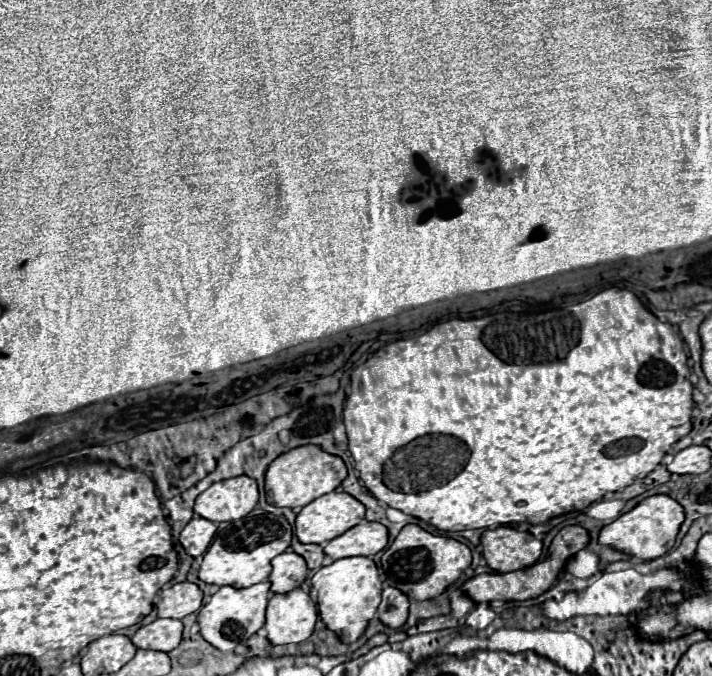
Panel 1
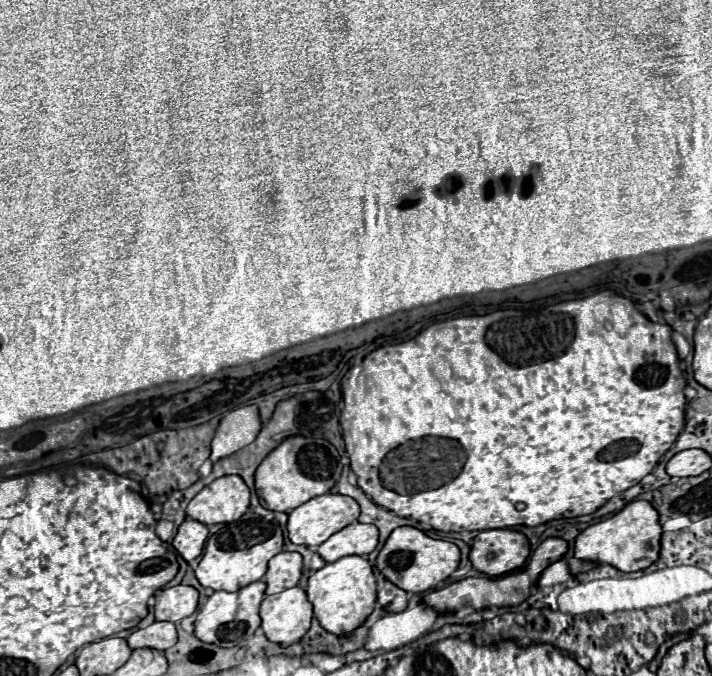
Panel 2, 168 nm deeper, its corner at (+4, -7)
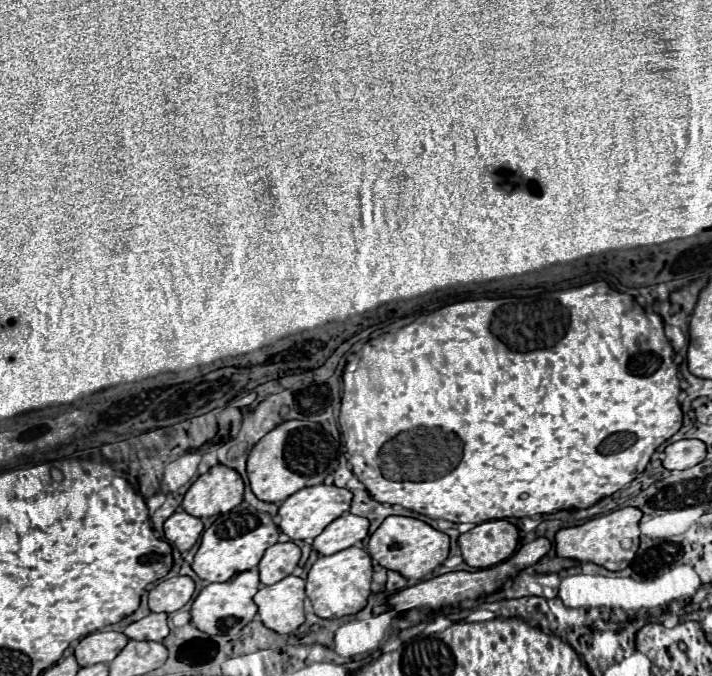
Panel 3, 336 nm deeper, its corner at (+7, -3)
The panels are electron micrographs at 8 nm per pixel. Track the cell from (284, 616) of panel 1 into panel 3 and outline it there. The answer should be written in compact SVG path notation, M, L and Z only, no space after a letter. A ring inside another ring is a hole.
M293 574L259 588L253 600L259 606L261 622L277 634L291 634L305 622L305 582Z

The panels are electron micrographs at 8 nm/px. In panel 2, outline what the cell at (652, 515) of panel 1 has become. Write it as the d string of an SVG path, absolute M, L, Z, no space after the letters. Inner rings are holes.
M632 500L620 512L588 526L574 544L574 556L598 564L616 566L622 572L638 572L650 568L660 558L662 526L658 510L646 500Z

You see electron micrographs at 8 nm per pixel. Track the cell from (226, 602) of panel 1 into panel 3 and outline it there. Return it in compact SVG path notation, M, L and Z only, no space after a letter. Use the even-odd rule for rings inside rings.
M257 568L239 572L227 582L209 584L197 594L197 598L191 604L191 622L205 634L237 634L257 614L257 606L253 602L257 590L259 590Z

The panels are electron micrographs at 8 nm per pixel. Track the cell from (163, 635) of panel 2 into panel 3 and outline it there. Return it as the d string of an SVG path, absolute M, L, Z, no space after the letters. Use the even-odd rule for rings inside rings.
M151 612L149 616L129 624L123 634L131 640L157 640L161 642L167 634L169 634L169 626L167 626L167 614L155 614Z

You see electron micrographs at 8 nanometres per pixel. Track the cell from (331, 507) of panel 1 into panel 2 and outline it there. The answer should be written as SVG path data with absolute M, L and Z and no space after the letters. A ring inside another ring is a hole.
M324 494L324 496L316 496L308 502L304 502L302 506L298 506L296 510L290 512L288 516L288 538L294 544L302 544L308 548L318 548L322 542L326 542L332 534L340 532L342 528L350 526L352 522L356 522L360 516L360 506L356 504L356 500L342 496L342 494Z

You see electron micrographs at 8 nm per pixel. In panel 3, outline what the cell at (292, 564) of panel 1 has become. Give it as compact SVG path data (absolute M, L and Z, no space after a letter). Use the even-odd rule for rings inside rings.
M277 542L269 546L259 562L261 584L275 584L289 576L301 558L301 550L293 542Z

